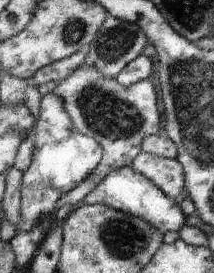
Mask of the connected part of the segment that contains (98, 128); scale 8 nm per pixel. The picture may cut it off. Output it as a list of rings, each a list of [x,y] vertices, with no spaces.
[[[84,64],[77,68],[67,79],[64,79],[52,93],[57,94],[64,103],[64,108],[70,116],[76,130],[98,141],[103,148],[101,163],[76,188],[64,194],[57,202],[55,212],[61,214],[61,209],[68,205],[76,208],[85,196],[103,181],[112,171],[130,167],[132,161],[143,150],[141,144],[144,138],[160,135],[160,112],[156,105],[156,91],[150,79],[132,86],[122,86],[117,79],[104,78],[94,67]]]

